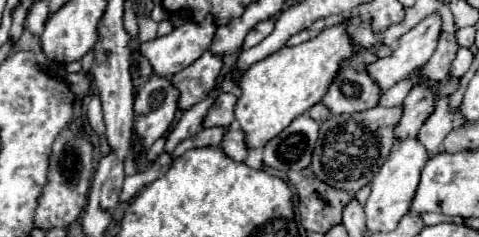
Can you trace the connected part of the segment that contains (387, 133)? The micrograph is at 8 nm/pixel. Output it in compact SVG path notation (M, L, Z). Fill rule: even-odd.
M375 106L357 114L339 114L331 116L321 124L319 140L313 152L311 170L319 180L331 184L333 188L341 188L347 192L359 192L363 186L371 184L373 176L379 172L391 148L395 146L395 128L403 116L403 106L383 108Z

